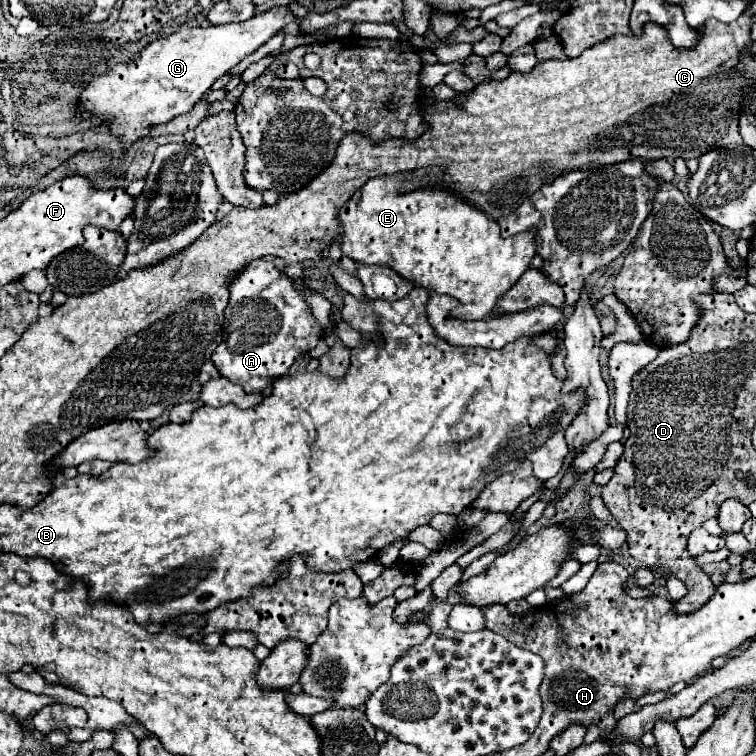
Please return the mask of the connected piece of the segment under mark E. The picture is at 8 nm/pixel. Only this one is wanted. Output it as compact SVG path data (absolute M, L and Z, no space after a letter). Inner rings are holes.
M396 174L388 178L368 180L362 190L358 190L356 196L352 196L352 200L340 210L340 224L344 228L340 244L342 254L358 264L388 266L402 278L426 288L428 292L448 294L456 298L458 306L450 310L450 318L480 320L490 316L496 300L506 294L514 286L514 282L528 270L528 264L536 254L534 232L530 230L510 238L502 238L500 226L490 216L448 190L424 188L408 194L398 194L398 186L404 184L408 176L410 174Z

